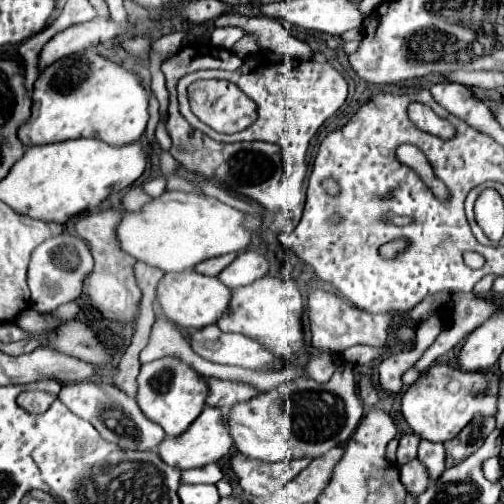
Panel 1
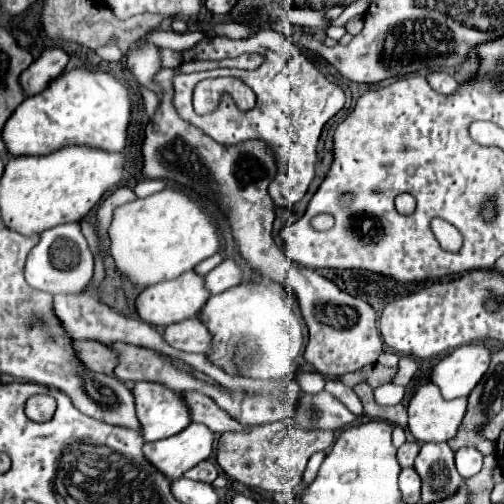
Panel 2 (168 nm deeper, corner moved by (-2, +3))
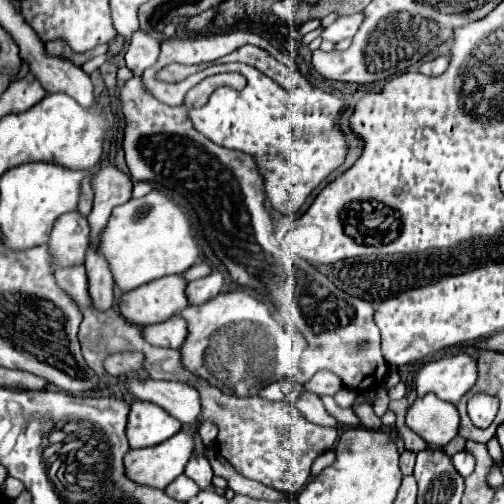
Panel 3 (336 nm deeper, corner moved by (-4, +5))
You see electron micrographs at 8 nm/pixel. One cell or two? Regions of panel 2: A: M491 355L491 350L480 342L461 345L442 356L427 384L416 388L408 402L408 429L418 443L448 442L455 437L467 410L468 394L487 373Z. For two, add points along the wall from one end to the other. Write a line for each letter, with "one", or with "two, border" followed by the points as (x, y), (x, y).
A: two, border (429, 380), (440, 389), (440, 393), (447, 399), (461, 395), (467, 396)

